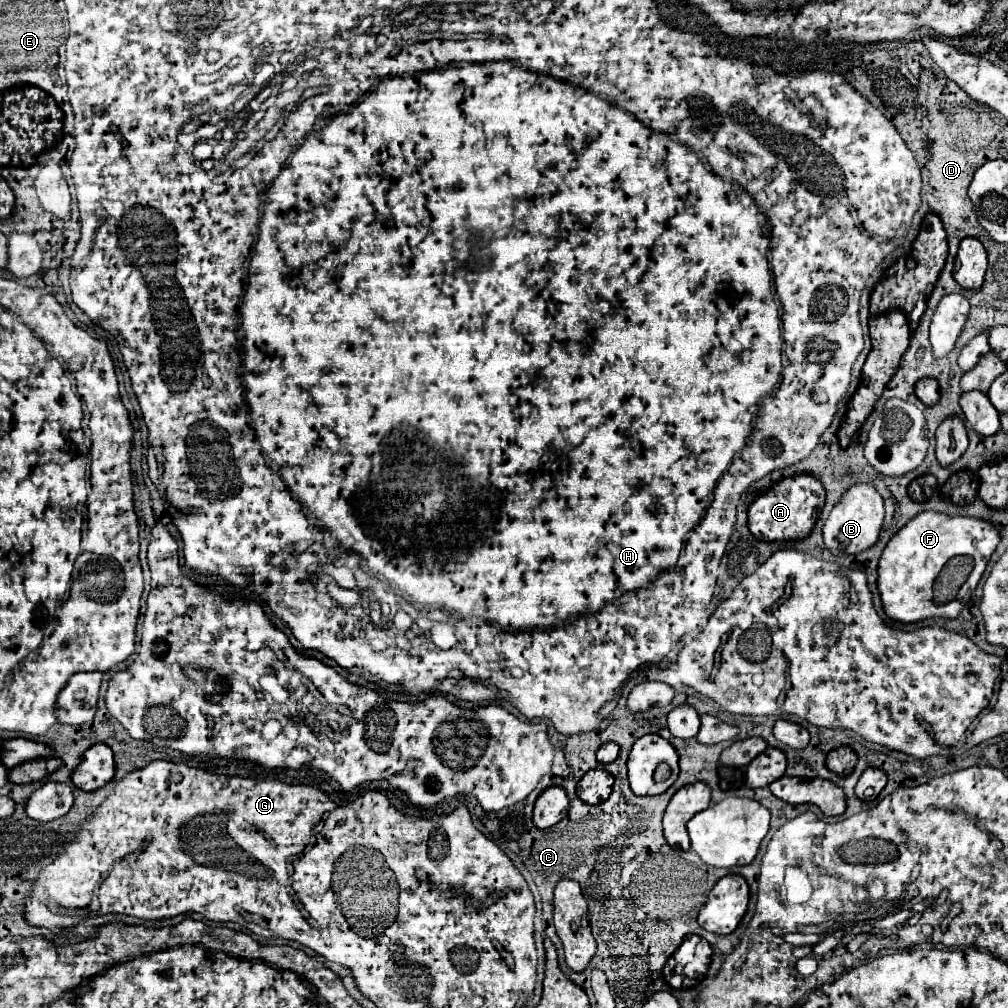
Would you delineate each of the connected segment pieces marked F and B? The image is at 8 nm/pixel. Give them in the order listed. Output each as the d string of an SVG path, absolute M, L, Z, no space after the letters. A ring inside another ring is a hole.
M926 510L920 512L900 528L900 534L894 534L884 548L878 564L878 590L882 596L884 612L898 622L920 622L930 616L956 618L964 606L962 600L952 600L950 604L934 602L934 580L940 574L942 566L958 554L968 554L974 558L976 566L976 584L980 582L986 564L1000 542L1000 532L990 520L974 516L950 516L944 512Z
M872 484L850 486L824 524L824 542L832 554L858 554L876 544L884 520L882 496Z

